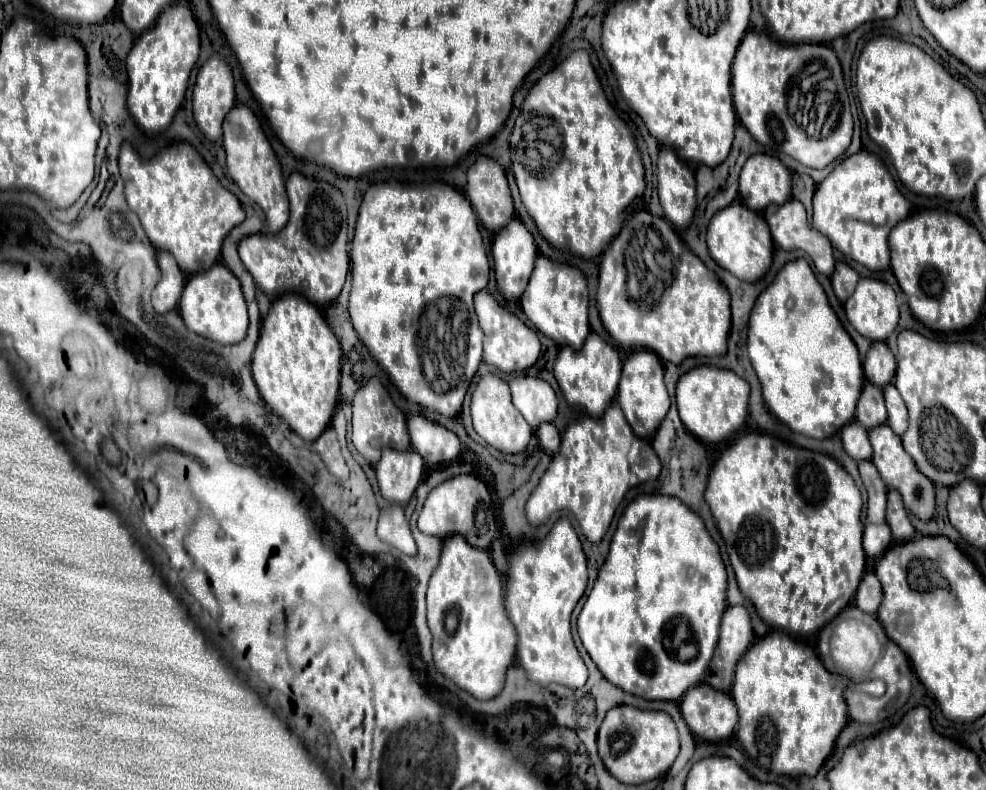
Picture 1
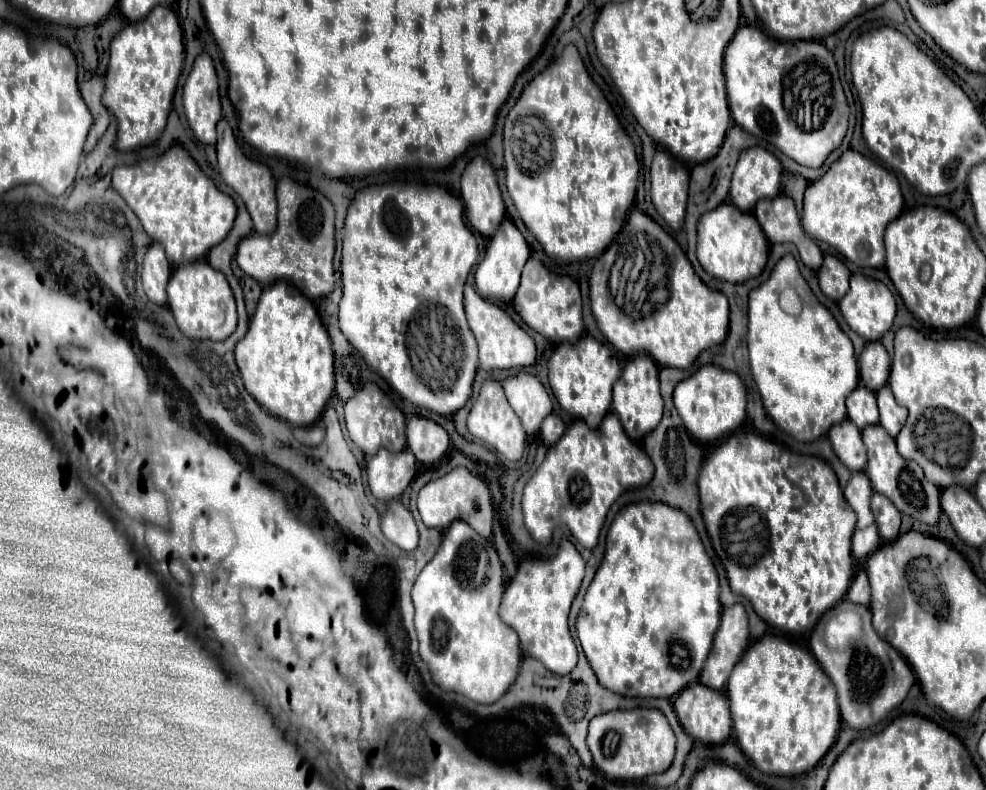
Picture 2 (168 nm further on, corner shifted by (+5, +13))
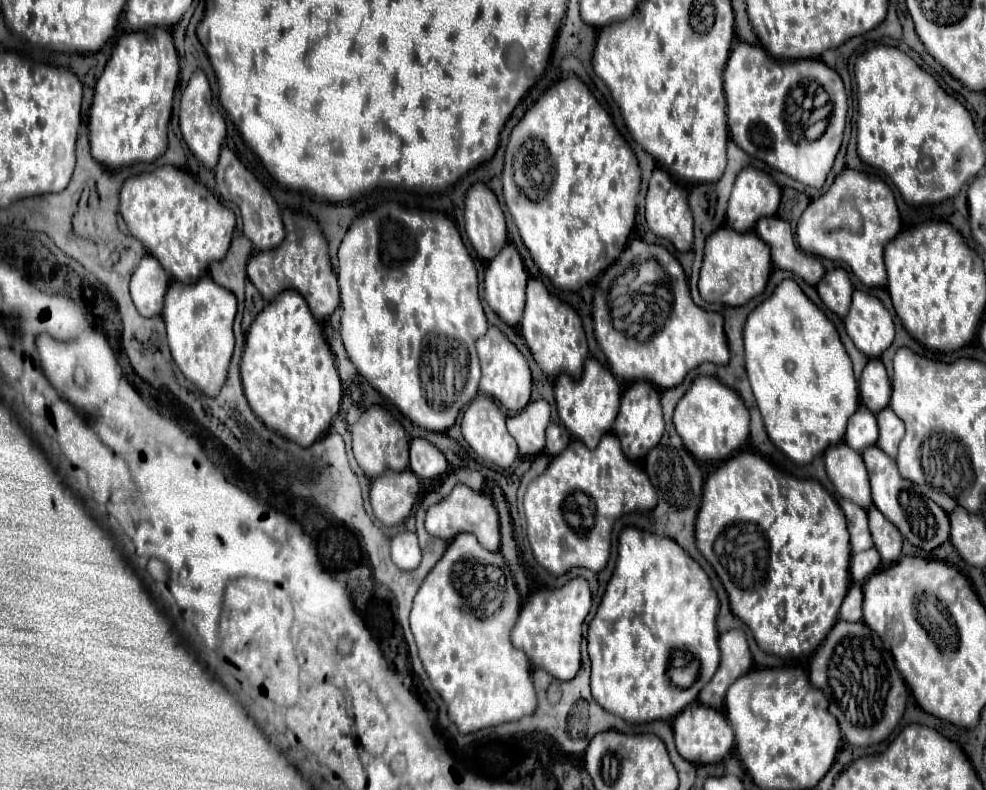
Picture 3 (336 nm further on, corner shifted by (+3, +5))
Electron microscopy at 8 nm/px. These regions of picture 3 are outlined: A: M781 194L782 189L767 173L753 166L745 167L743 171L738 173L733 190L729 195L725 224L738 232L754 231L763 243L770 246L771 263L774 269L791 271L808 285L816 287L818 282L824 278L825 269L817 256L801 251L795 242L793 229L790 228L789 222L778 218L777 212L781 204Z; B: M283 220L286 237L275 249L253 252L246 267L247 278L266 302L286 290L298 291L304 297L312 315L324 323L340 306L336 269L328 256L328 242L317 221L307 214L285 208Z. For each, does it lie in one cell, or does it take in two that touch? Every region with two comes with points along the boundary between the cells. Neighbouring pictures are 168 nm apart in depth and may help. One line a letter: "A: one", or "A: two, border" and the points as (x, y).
A: two, border (776, 216), (762, 216), (754, 224), (754, 230)
B: one

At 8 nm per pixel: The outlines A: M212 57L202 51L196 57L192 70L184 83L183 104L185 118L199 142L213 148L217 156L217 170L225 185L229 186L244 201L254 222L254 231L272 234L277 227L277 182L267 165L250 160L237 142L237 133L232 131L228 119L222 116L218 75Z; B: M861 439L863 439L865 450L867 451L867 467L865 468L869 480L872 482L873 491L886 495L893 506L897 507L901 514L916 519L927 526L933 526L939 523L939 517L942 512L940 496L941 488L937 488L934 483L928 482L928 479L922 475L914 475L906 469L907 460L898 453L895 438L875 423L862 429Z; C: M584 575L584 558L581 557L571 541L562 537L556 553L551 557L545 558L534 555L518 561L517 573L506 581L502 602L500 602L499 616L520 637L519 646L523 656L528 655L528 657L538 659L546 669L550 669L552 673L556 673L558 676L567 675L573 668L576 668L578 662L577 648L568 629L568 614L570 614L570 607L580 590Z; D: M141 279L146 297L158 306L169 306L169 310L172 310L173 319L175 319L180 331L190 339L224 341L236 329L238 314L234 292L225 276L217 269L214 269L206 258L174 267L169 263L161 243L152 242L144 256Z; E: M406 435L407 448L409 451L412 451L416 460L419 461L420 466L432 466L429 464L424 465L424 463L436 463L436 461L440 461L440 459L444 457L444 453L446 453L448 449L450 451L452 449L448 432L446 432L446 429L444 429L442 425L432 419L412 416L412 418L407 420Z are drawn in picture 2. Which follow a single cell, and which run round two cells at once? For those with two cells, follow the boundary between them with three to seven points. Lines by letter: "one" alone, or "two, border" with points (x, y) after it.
A: two, border (222, 117), (216, 124), (216, 141), (213, 147)
B: one
C: one
D: two, border (174, 267), (166, 285), (167, 305)
E: one

